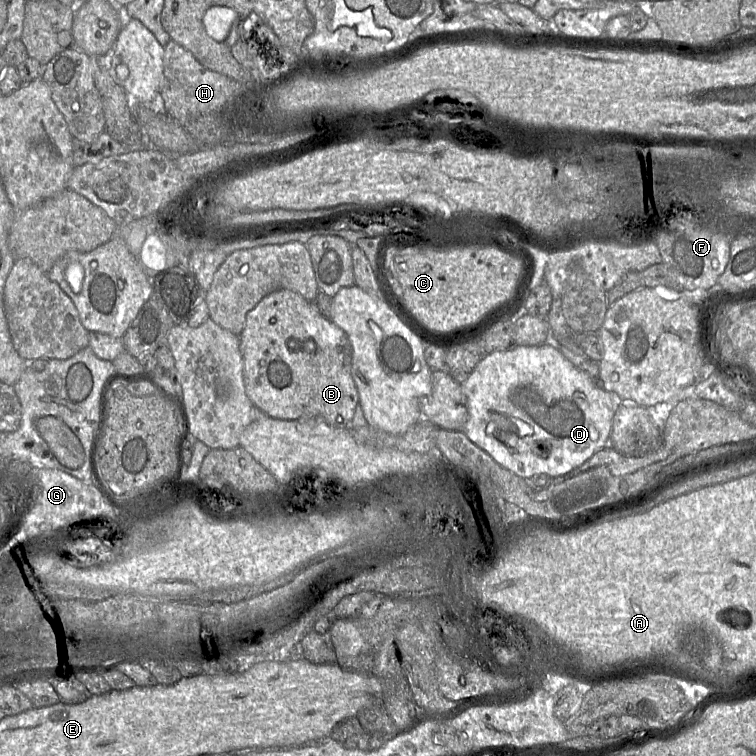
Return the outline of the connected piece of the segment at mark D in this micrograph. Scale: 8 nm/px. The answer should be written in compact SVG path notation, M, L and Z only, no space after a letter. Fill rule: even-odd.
M544 343L538 346L512 345L507 349L485 354L469 377L461 383L461 388L468 408L468 419L462 431L474 444L486 451L499 465L521 478L537 476L554 478L564 476L581 466L597 451L610 443L612 419L617 409L612 403L611 393L604 388L596 386L586 373L577 369L558 349L550 344Z

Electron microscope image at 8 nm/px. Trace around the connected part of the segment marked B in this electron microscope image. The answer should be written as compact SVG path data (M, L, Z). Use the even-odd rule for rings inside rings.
M279 289L271 292L246 315L245 326L241 334L240 351L243 358L243 378L245 391L253 405L262 410L267 416L283 420L297 420L301 417L318 416L324 418L325 422L335 428L349 428L357 405L359 404L359 393L352 377L352 356L353 350L349 338L345 331L324 317L316 306L301 296L299 293L290 289ZM289 346L300 346L300 352L294 353L289 350Z

